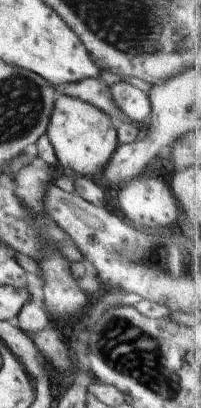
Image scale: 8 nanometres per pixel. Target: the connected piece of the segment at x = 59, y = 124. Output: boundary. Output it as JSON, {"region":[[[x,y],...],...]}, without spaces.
{"region":[[[62,95],[54,105],[47,135],[55,148],[60,172],[98,178],[119,146],[115,121],[93,104]]]}

